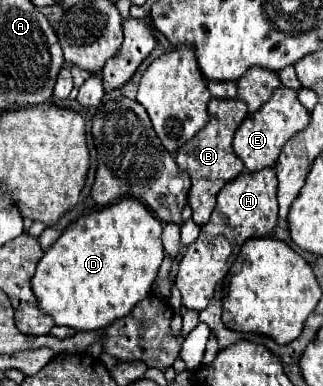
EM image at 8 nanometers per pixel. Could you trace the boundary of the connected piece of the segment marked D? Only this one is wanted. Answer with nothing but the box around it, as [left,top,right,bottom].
[31,198,165,330]

